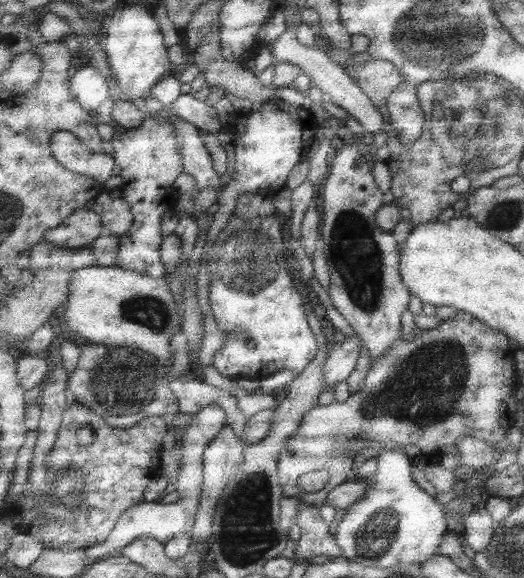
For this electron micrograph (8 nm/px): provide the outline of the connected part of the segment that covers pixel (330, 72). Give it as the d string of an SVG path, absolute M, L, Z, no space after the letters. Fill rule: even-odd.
M287 27L285 32L275 39L271 44L271 53L277 63L293 63L299 67L301 73L305 74L311 81L315 82L315 88L323 92L333 104L344 109L349 116L354 117L367 133L381 138L383 129L383 116L377 107L371 103L371 99L365 96L359 85L351 79L337 61L329 57L329 53L314 46L304 46L298 41L295 35L296 30Z

